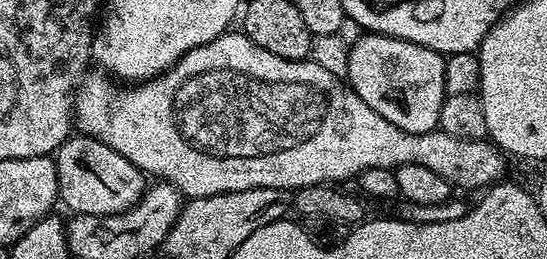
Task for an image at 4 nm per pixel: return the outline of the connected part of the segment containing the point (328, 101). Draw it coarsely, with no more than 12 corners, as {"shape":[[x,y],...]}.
{"shape":[[239,30],[74,127],[187,198],[429,166],[504,179],[487,140],[385,122]]}

